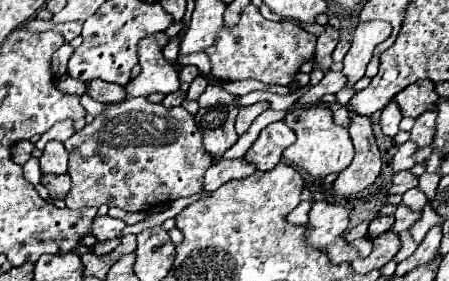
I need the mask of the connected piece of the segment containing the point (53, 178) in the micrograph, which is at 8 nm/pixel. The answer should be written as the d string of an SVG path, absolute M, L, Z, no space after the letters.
M42 174L40 184L48 188L52 198L64 198L68 194L68 190L70 190L70 176L68 174L62 174L62 176Z

